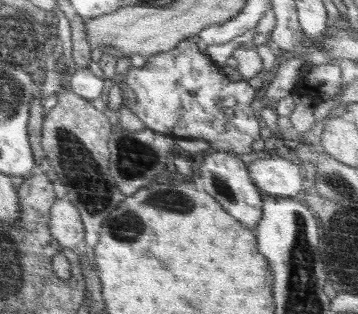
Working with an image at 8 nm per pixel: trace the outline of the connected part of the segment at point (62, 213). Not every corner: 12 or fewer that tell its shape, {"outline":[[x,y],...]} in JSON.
{"outline":[[56,199],[49,221],[52,237],[79,250],[85,228],[79,209]]}

